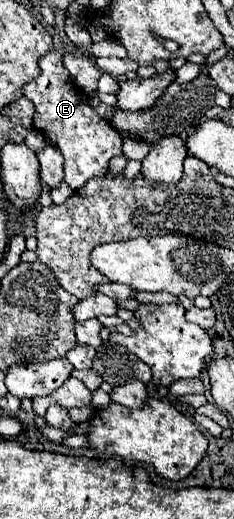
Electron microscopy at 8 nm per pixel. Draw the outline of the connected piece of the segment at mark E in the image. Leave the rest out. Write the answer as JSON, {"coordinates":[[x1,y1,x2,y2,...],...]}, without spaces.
{"coordinates":[[49,50,39,60,39,68,41,68,39,78,23,86,23,96,31,100,35,106,33,128,45,134,61,150,65,158,65,164,63,164,65,182,73,190,77,190,89,178,103,174,113,156,123,154,121,150,123,142,121,142,119,132,111,126,111,122,101,118,95,112,95,108,89,104,87,94,75,88,75,84,69,78,67,68,63,66,63,54,59,50]]}

